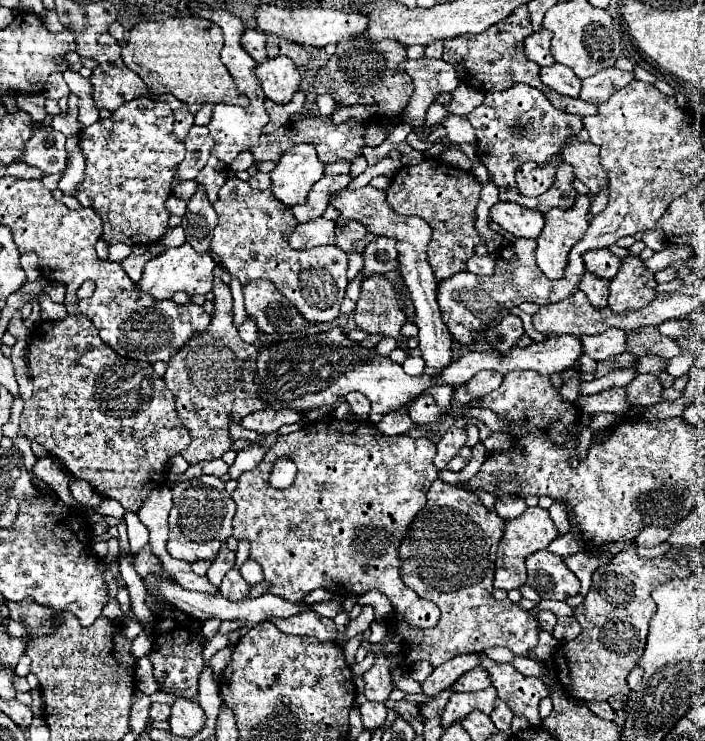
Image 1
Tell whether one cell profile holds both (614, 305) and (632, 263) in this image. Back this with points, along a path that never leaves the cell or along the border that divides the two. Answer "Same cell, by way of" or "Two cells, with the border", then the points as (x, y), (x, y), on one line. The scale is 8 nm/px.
Same cell, by way of (617, 306)

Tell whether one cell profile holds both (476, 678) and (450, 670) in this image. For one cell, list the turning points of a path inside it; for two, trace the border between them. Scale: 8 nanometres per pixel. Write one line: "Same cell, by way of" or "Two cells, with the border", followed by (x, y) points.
Two cells, with the border (452, 687), (459, 677), (479, 666)

